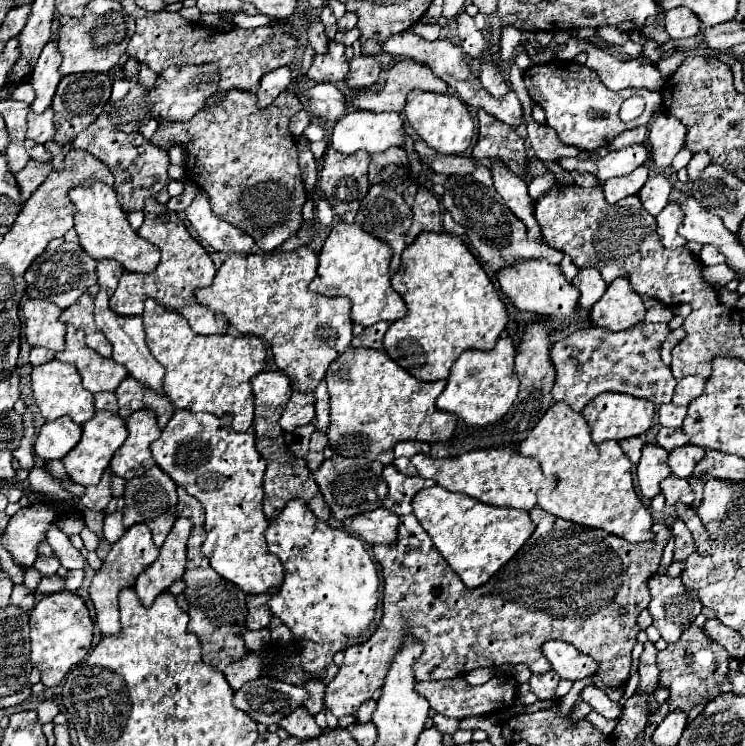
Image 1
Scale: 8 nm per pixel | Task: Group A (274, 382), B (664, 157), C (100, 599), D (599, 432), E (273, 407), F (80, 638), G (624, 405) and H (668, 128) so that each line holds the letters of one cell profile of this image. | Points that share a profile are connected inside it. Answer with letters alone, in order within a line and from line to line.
A E
B H
C
D G
F

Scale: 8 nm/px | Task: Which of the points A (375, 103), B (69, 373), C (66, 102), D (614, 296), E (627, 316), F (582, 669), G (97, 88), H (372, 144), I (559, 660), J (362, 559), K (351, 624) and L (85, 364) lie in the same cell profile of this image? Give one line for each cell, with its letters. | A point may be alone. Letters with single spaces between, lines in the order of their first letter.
A
B
C G
D E
F I
H
J K
L

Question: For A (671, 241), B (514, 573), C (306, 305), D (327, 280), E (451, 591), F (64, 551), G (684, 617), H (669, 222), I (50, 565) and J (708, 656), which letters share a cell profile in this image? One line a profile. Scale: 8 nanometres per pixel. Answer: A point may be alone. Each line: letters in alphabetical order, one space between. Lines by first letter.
A H
B E
C
D
F
G
I
J

